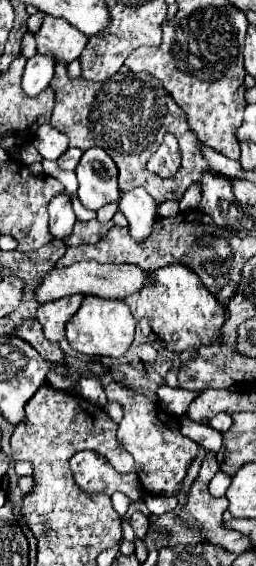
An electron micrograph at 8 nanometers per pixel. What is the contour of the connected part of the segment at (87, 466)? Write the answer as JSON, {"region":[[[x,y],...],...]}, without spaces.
{"region":[[[79,451],[69,461],[75,483],[83,493],[105,493],[113,495],[115,491],[125,493],[131,501],[141,497],[139,477],[117,473],[101,455],[91,451]]]}

